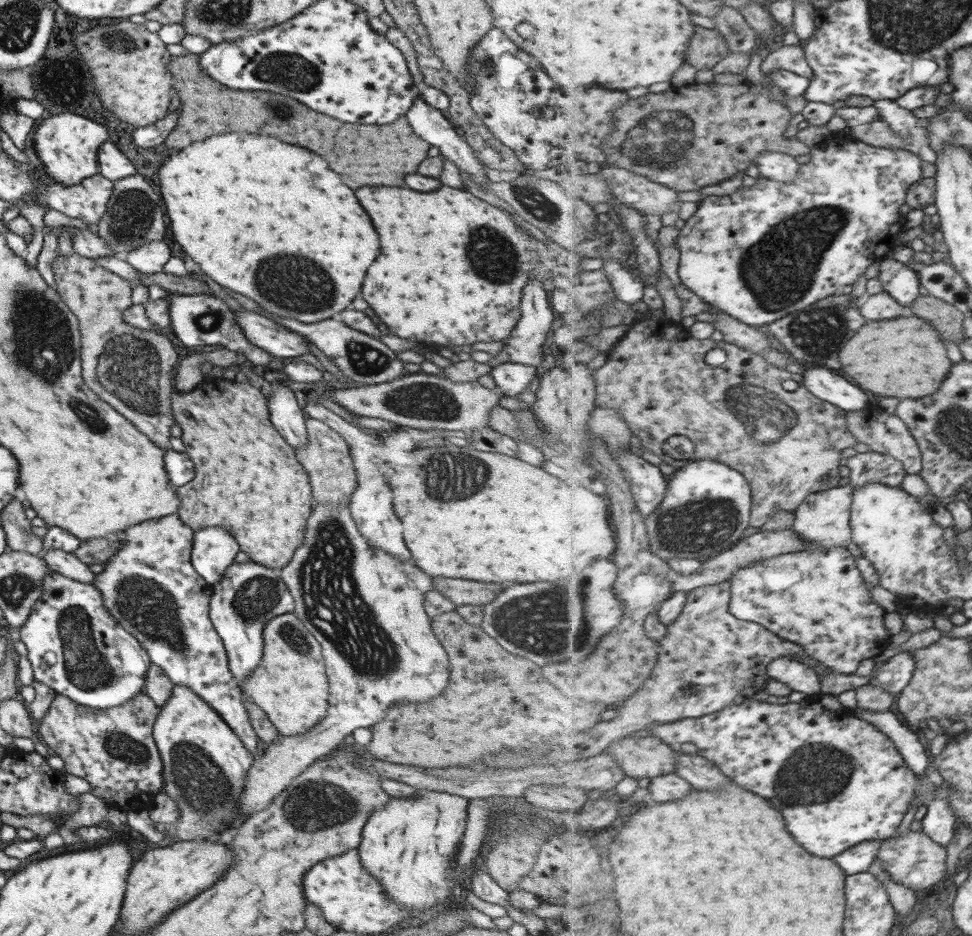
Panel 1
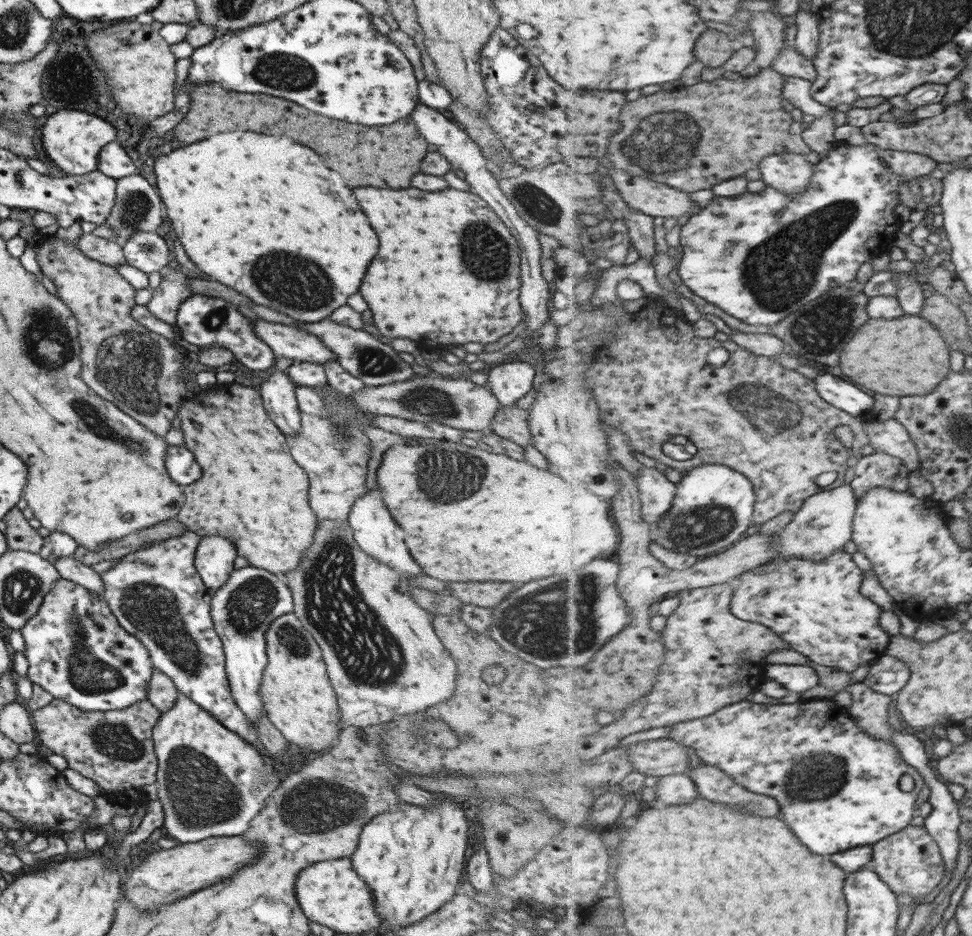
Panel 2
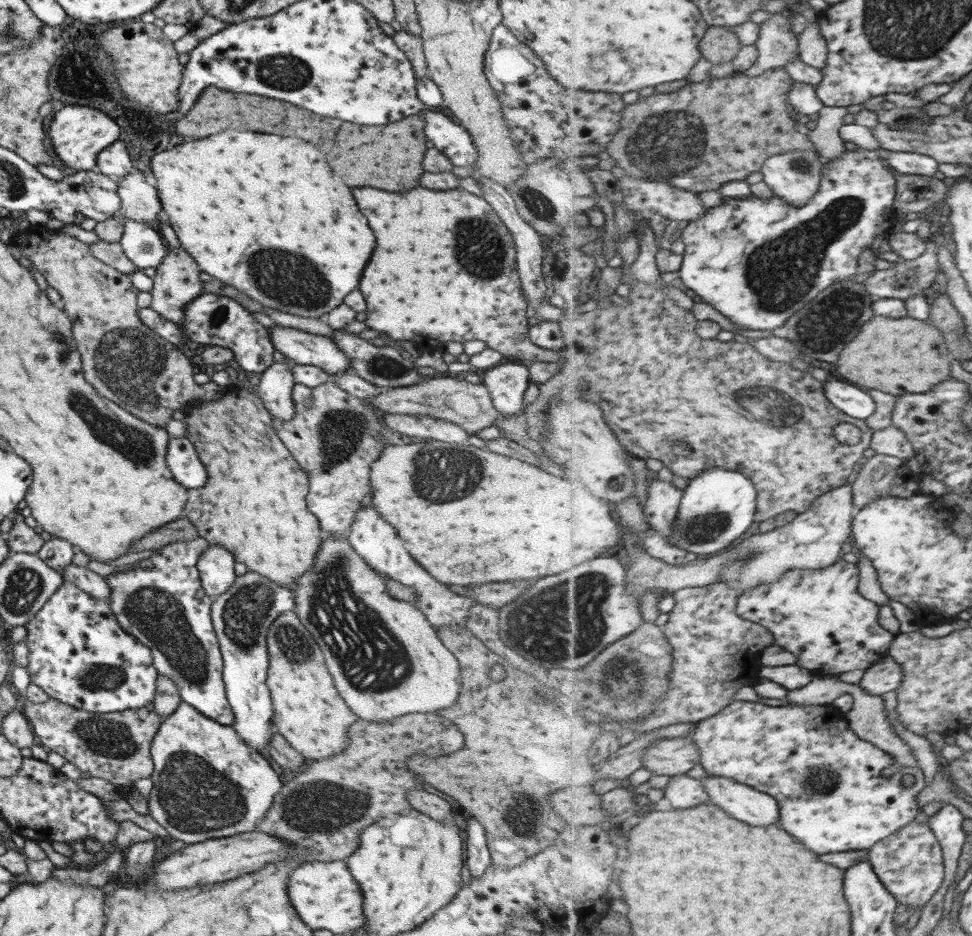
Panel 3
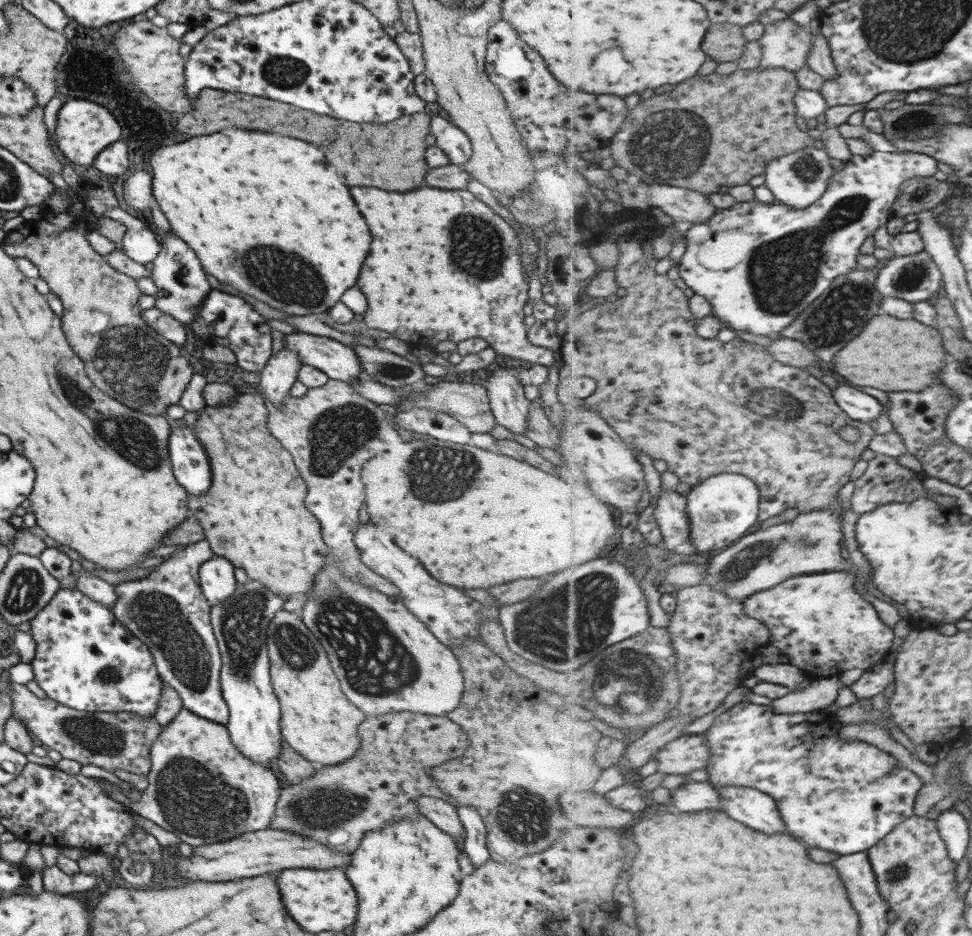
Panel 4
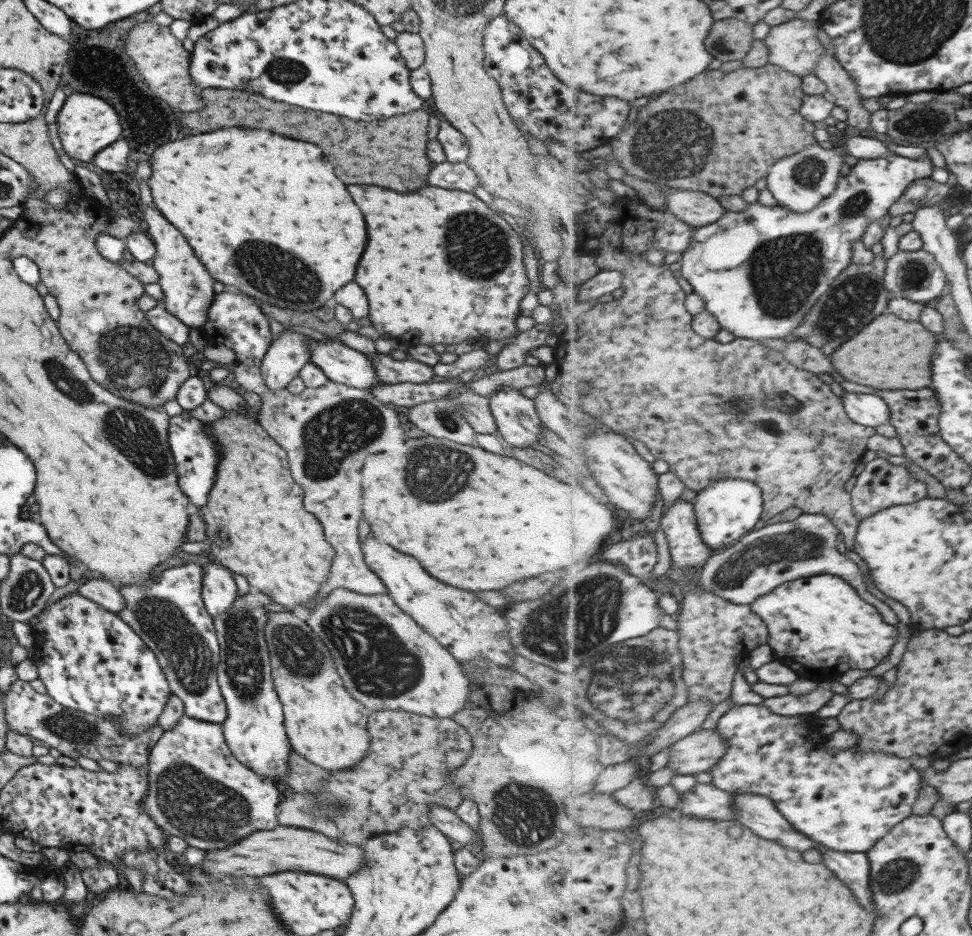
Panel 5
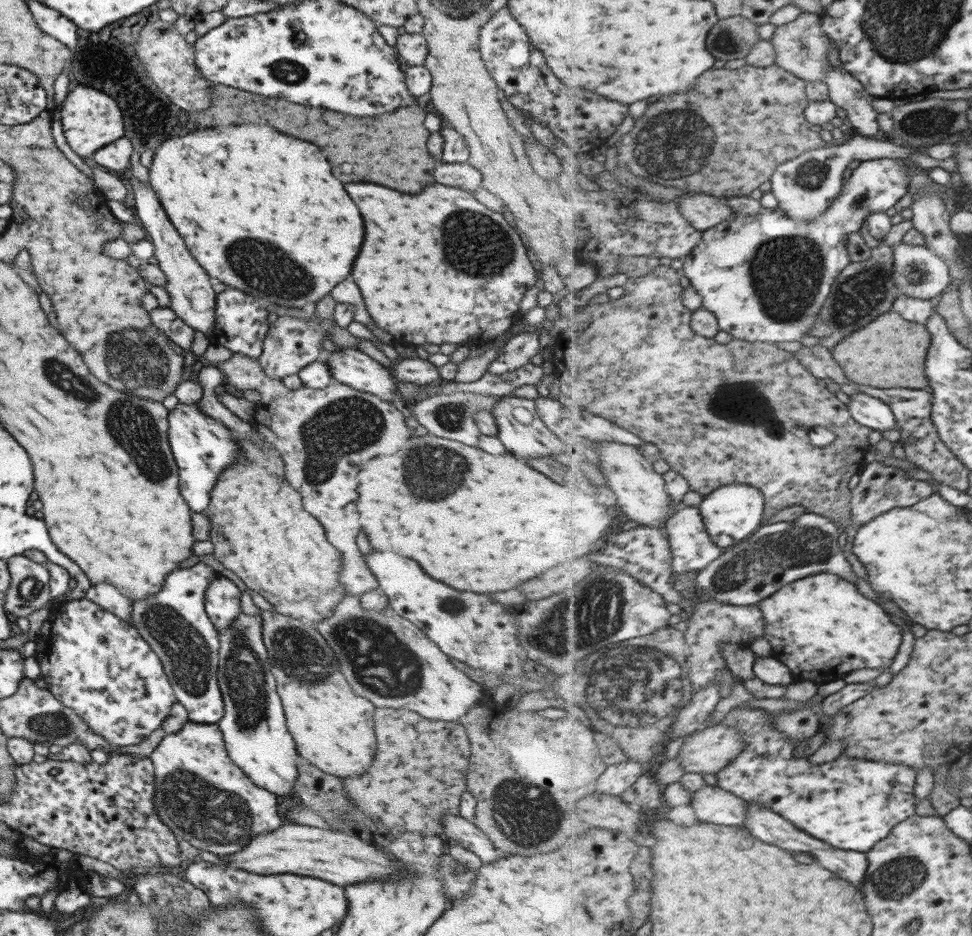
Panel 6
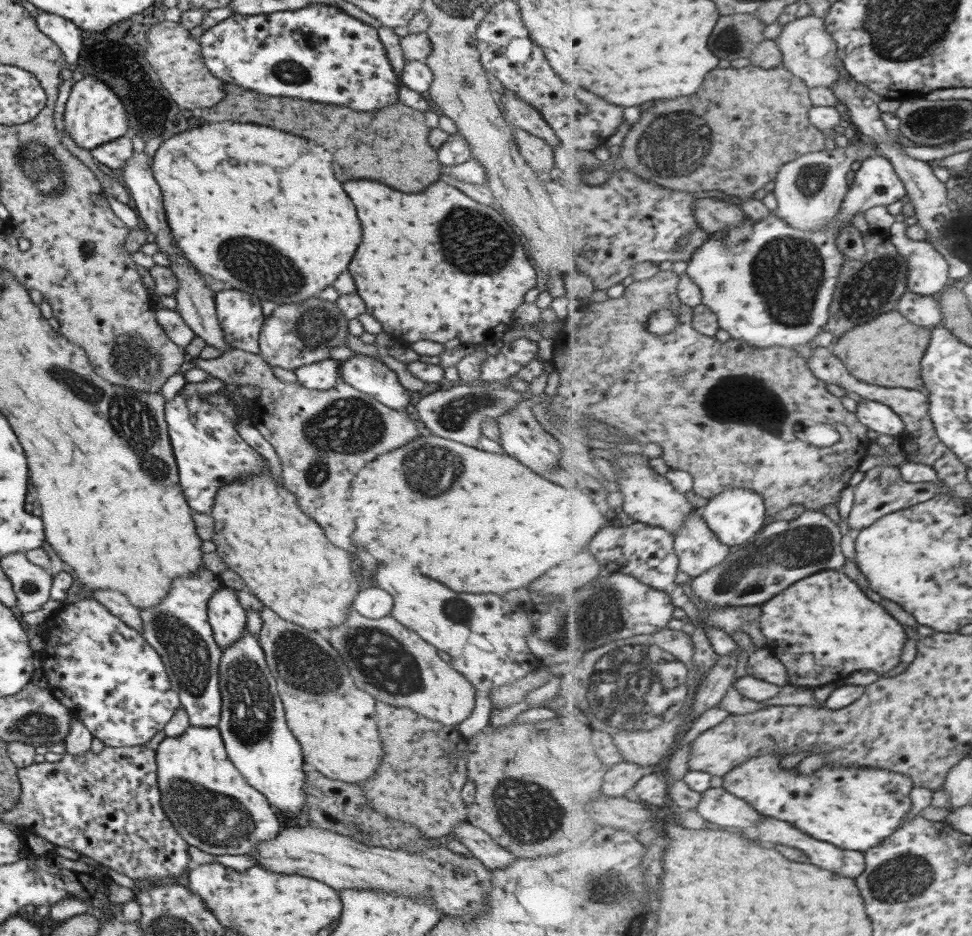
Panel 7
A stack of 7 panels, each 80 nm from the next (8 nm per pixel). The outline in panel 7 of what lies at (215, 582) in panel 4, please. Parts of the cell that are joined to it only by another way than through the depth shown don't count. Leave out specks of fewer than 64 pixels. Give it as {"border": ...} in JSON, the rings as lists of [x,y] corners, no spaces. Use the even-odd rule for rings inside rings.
{"border":[[[221,584],[207,601],[206,615],[219,650],[238,641],[245,628],[245,610],[237,591]]]}

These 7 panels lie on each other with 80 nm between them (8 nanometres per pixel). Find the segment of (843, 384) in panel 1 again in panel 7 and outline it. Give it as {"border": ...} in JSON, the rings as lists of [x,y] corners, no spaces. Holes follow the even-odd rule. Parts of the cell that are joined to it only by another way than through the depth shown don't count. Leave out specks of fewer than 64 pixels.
{"border":[[[860,398],[856,414],[865,426],[879,434],[899,438],[905,432],[905,423],[901,417],[886,404]]]}

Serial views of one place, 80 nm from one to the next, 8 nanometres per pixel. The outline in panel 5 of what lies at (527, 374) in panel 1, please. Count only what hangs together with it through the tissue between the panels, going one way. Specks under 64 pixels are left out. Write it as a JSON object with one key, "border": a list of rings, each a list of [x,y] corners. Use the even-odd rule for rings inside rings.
{"border":[[[499,388],[488,398],[488,407],[503,443],[523,448],[537,441],[541,422],[533,400],[513,388]]]}

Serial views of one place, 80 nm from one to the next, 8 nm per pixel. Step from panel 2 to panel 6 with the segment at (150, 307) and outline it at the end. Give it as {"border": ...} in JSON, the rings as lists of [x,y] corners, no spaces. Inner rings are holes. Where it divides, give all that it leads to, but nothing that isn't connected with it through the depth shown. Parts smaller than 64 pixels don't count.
{"border":[[[130,176],[130,184],[135,199],[135,214],[146,232],[147,239],[153,244],[156,266],[164,275],[164,289],[170,302],[168,309],[194,331],[201,331],[203,335],[210,334],[211,336],[212,326],[215,323],[214,300],[216,297],[216,293],[211,288],[212,282],[209,282],[211,278],[191,258],[191,254],[185,248],[184,240],[181,240],[181,235],[167,222],[167,216],[163,214],[155,194],[151,192],[147,183],[139,183],[137,179]]]}

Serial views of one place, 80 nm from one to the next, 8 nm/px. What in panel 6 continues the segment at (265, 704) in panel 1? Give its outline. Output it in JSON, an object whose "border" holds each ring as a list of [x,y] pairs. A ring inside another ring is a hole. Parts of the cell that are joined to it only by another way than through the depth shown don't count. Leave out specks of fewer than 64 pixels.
{"border":[[[263,610],[259,616],[262,641],[282,704],[285,727],[299,759],[339,779],[360,775],[371,766],[375,756],[374,706],[349,690],[339,674],[333,652],[323,640],[313,638],[317,632],[309,624],[301,624],[296,618],[275,611]]]}

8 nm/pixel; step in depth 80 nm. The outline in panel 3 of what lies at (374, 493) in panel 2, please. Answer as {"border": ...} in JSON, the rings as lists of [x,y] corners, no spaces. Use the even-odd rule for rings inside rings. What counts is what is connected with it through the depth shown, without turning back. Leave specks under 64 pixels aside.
{"border":[[[361,506],[359,510],[355,511],[350,528],[351,530],[349,530],[346,539],[353,546],[353,550],[369,564],[369,568],[389,576],[391,580],[397,580],[397,582],[413,588],[417,598],[414,605],[420,613],[423,613],[435,632],[441,629],[443,625],[466,624],[468,608],[475,602],[467,600],[465,596],[457,596],[457,594],[449,592],[443,584],[435,582],[419,564],[415,564],[415,560],[411,560],[411,556],[401,546],[401,540],[397,538],[395,530],[383,518],[379,518],[375,508],[371,508],[371,506],[363,508]]]}

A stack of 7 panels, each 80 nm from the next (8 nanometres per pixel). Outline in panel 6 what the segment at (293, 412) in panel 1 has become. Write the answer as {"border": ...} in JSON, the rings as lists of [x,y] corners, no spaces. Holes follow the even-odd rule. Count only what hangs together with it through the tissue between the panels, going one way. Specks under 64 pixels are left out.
{"border":[[[281,316],[276,318],[275,322],[266,332],[263,339],[261,354],[256,358],[260,364],[261,370],[271,379],[280,381],[283,376],[297,374],[307,363],[320,360],[324,353],[319,350],[319,336],[313,332],[311,324],[299,318],[291,316]]]}

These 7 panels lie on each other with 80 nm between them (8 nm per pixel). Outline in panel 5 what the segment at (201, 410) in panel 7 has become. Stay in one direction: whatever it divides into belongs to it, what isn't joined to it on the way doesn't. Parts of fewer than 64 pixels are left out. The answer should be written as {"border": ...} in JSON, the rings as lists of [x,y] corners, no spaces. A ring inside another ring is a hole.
{"border":[[[185,409],[179,415],[168,418],[167,436],[175,465],[177,484],[181,492],[187,496],[191,510],[202,507],[215,478],[216,464],[218,463],[217,445],[210,434],[206,432],[204,422],[191,417]]]}

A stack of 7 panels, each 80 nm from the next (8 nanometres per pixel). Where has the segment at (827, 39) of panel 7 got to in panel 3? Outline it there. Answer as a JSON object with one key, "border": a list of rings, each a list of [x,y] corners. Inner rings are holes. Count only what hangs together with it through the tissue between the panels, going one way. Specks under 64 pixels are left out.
{"border":[[[779,12],[760,23],[759,38],[756,42],[759,58],[743,73],[757,76],[769,69],[783,67],[793,59],[800,59],[800,35],[793,33],[789,15]]]}

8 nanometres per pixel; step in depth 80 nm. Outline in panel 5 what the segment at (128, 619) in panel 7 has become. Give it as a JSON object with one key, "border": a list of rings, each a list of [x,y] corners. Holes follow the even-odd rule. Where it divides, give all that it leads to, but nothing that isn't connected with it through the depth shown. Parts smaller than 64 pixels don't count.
{"border":[[[103,579],[82,580],[76,592],[113,614],[118,614],[125,606],[118,588]]]}

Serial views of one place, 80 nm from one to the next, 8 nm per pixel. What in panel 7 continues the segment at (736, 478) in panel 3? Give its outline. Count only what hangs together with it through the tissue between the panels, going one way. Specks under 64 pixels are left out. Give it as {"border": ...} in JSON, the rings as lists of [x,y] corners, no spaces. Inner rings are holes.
{"border":[[[731,489],[710,499],[701,509],[703,518],[706,519],[706,523],[715,535],[719,536],[719,541],[737,548],[737,544],[754,542],[768,524],[770,517],[765,502],[763,495],[757,494],[755,490]]]}

